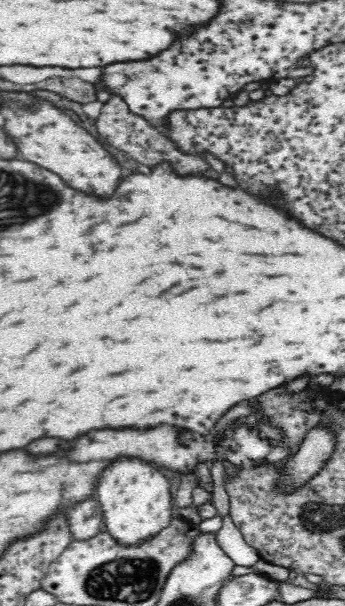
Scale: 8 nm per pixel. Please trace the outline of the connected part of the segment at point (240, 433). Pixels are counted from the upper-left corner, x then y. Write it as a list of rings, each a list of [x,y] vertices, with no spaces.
[[[239,427],[233,431],[231,441],[237,443],[239,451],[231,453],[229,451],[229,441],[225,441],[225,455],[231,463],[245,463],[245,461],[253,461],[255,457],[267,457],[269,455],[269,445],[265,441],[261,441],[255,433],[247,431],[245,427]]]

